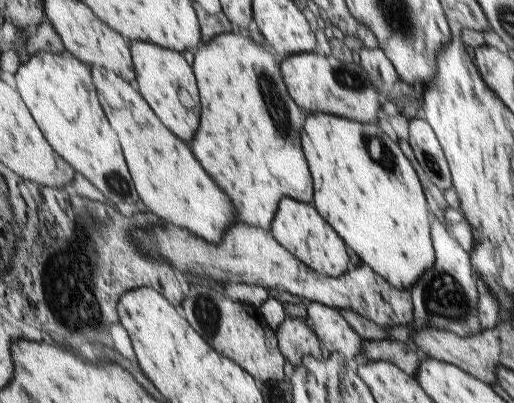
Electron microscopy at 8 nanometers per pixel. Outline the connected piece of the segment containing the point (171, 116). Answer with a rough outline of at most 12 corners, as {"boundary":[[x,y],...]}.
{"boundary":[[134,41],[135,86],[157,118],[191,142],[201,116],[181,53]]}

